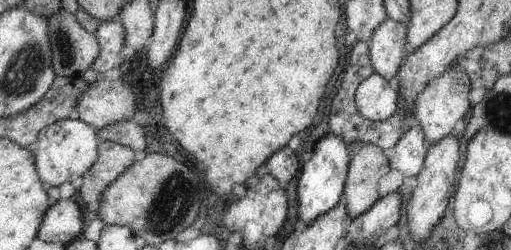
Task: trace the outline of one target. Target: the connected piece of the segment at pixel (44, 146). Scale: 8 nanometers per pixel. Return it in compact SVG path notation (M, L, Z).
M61 119L44 127L36 145L36 167L39 169L39 178L48 184L48 187L59 187L62 183L70 183L82 177L95 165L98 157L98 137L91 124L72 119Z

